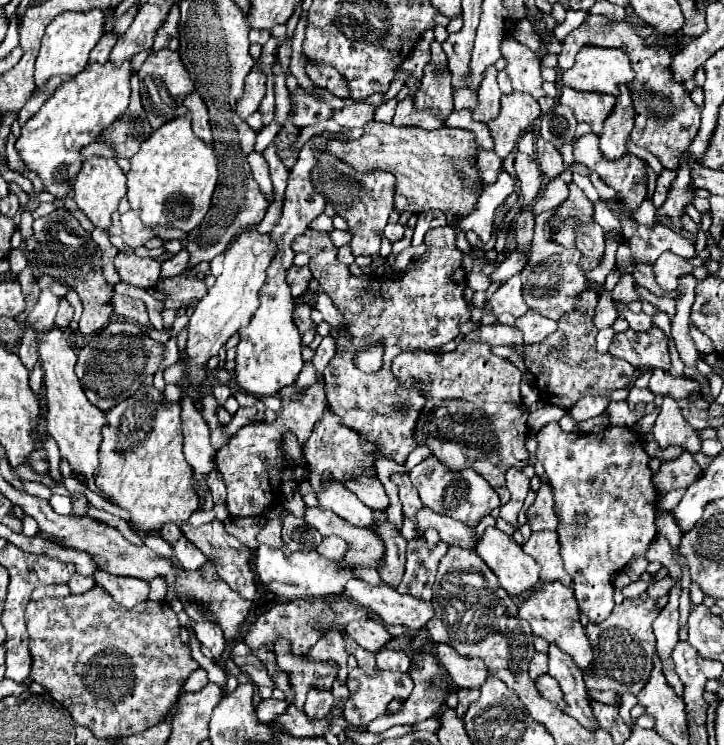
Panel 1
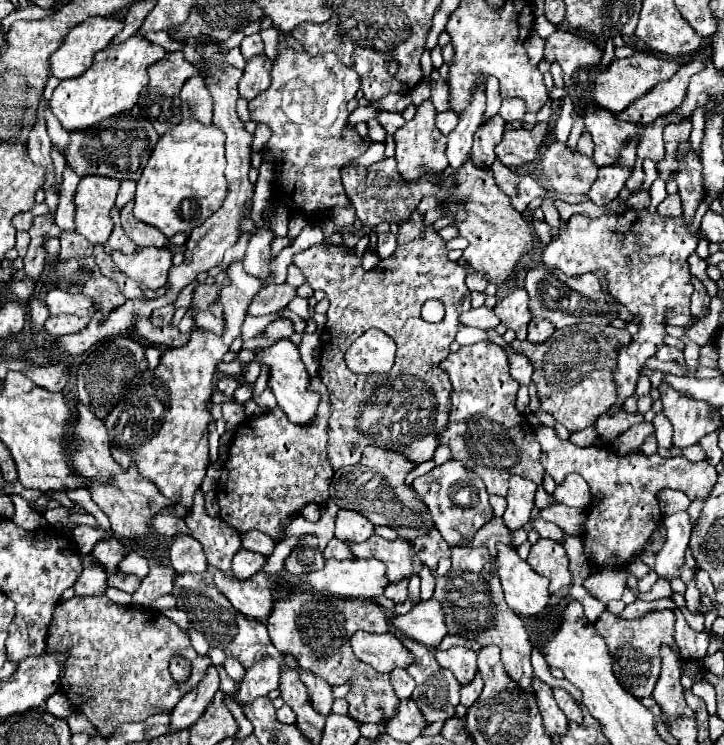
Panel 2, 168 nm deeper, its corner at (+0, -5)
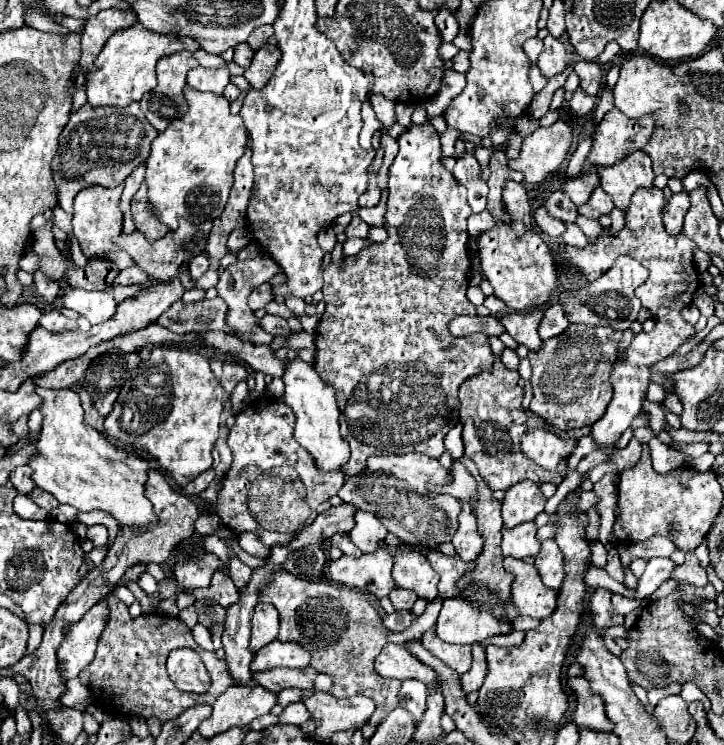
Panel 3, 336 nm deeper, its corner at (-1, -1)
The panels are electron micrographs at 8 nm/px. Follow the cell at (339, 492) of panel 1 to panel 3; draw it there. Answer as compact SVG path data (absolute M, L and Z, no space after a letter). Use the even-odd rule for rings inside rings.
M358 511L356 513L356 527L350 531L352 543L362 553L372 553L378 549L378 545L386 539L388 531L382 525L382 521L376 517L376 513L370 511Z

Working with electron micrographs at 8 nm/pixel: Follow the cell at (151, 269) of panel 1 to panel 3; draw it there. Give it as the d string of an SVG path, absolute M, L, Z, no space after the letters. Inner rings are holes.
M184 219L180 221L180 227L176 231L168 231L164 237L156 241L148 241L140 231L134 231L130 235L122 233L118 237L120 249L128 251L140 269L144 269L148 275L156 279L162 279L164 283L178 277L178 269L182 263L190 261L196 255L202 255L206 251L206 243L208 243L208 235L202 233L194 223L184 223Z

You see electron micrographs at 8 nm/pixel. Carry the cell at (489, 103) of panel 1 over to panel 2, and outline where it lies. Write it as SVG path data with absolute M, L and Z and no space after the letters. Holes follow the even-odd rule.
M493 115L485 123L479 125L473 139L471 159L475 159L477 167L489 167L495 161L495 145L501 141L505 131L505 121L501 115Z

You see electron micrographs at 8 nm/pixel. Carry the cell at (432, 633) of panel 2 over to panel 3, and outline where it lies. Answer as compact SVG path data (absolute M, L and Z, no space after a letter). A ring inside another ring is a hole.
M446 599L436 621L438 637L446 643L482 643L494 635L508 635L512 627L490 611L476 607L466 599Z

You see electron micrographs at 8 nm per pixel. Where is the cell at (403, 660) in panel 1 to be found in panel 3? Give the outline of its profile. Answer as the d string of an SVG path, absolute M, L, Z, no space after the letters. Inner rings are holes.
M406 681L402 683L402 689L400 689L400 705L406 707L414 719L420 723L422 715L424 715L424 707L426 707L426 685L422 685L420 681Z

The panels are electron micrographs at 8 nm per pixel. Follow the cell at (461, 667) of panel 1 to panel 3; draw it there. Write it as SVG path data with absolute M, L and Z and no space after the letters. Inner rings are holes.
M430 627L430 629L422 635L422 645L424 645L428 651L432 651L436 657L440 657L448 667L452 667L454 671L458 671L460 675L470 669L470 663L472 663L470 645L444 643L444 641L436 635L436 629L434 629L434 627Z

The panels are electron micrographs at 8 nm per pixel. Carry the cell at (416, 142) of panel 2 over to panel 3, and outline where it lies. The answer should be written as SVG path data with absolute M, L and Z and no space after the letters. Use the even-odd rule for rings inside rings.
M412 125L404 135L398 137L400 151L388 171L388 203L386 203L386 215L384 215L384 229L388 231L388 239L384 243L374 243L366 249L362 249L356 257L344 257L344 267L336 267L330 263L324 267L324 303L326 311L320 317L320 323L316 327L316 363L314 369L320 375L320 379L334 387L338 409L340 409L340 429L342 437L348 441L352 449L350 461L342 467L342 473L346 475L360 475L366 469L366 459L374 455L406 455L406 453L422 453L432 459L438 459L444 449L444 435L458 423L458 389L460 385L470 379L472 375L478 375L480 371L492 371L494 355L490 349L490 341L486 333L472 333L466 337L454 337L448 331L448 323L458 315L476 315L474 305L466 297L468 289L468 277L470 277L470 255L468 255L468 231L466 231L466 219L470 217L470 207L466 203L466 191L460 183L456 183L454 175L444 169L440 163L442 157L442 145L438 139L438 133L432 125Z

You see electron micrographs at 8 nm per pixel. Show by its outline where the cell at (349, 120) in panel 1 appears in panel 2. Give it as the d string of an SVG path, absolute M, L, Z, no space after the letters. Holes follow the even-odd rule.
M370 119L368 121L368 135L372 141L383 143L387 133L377 119Z

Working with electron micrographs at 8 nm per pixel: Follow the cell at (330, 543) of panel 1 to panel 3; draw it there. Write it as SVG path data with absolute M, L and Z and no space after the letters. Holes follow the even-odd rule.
M336 533L332 539L332 545L334 547L338 547L338 549L342 549L344 551L344 555L352 555L352 557L360 557L362 553L360 553L360 549L348 539L348 535L344 535L344 533Z

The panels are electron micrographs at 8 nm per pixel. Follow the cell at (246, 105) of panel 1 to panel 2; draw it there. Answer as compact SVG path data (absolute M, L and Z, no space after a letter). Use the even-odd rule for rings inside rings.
M257 55L247 61L243 77L239 81L239 95L245 101L255 99L271 85L271 61L265 55Z

